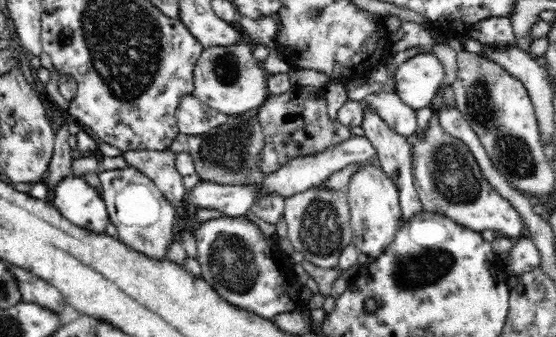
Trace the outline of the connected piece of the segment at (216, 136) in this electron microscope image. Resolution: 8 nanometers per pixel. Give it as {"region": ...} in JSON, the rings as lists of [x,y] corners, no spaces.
{"region":[[[258,110],[239,116],[229,116],[228,123],[201,135],[185,135],[179,132],[171,143],[171,152],[185,152],[193,157],[197,175],[201,181],[219,185],[261,185],[264,175],[258,172],[259,153],[265,145],[263,128],[257,122]]]}

